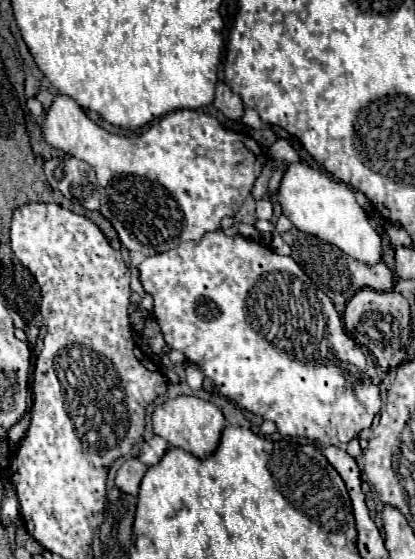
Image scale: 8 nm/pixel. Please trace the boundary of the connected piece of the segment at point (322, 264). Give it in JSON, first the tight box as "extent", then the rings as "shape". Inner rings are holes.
{"extent":[282,230,394,314],"shape":[[[290,230],[282,236],[290,246],[292,246],[292,258],[300,264],[300,268],[312,278],[312,282],[334,302],[336,306],[336,312],[342,314],[344,312],[344,306],[346,302],[362,288],[372,288],[372,290],[378,290],[378,292],[388,292],[392,290],[394,286],[394,274],[392,270],[380,260],[372,266],[344,254],[340,248],[316,238],[316,236],[310,236],[310,234],[304,234],[300,230]]]}

